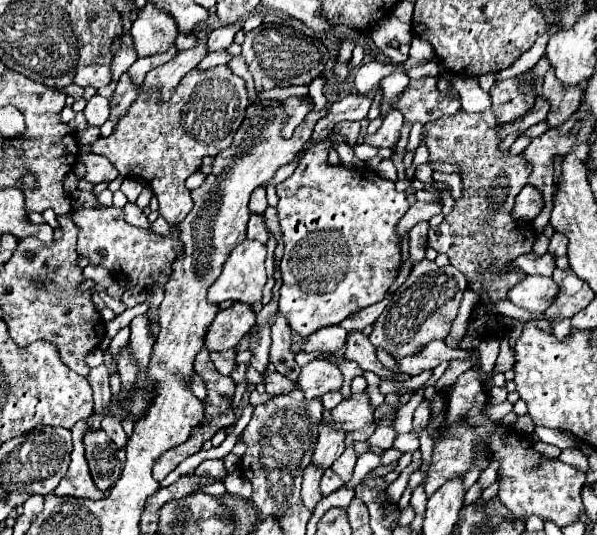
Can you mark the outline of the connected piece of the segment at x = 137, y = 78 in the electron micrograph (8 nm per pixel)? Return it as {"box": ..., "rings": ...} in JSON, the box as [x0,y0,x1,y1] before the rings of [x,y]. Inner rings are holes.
{"box":[128,46,176,84],"rings":[[[170,46],[170,50],[164,52],[164,54],[150,56],[150,58],[138,58],[138,60],[132,64],[132,68],[128,70],[128,74],[130,74],[130,78],[134,80],[134,84],[140,84],[140,82],[144,80],[144,76],[148,74],[148,70],[152,70],[154,66],[160,66],[162,62],[168,62],[170,58],[174,58],[174,54],[176,54],[176,46]]]}

